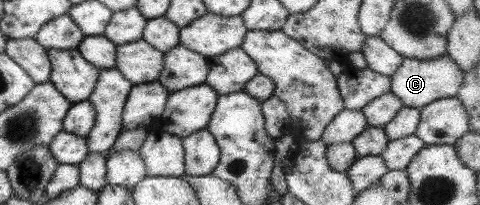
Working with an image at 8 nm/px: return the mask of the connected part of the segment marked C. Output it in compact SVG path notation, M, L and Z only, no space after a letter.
M445 54L434 60L414 60L402 58L401 65L390 77L390 92L402 106L421 109L423 106L441 98L456 97L461 86L463 73Z

